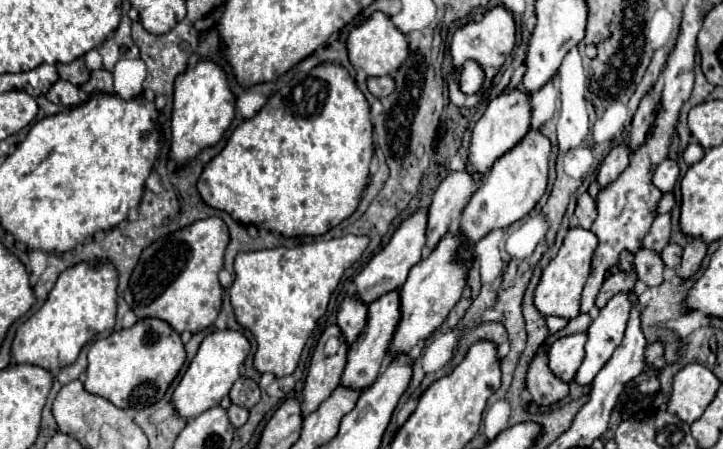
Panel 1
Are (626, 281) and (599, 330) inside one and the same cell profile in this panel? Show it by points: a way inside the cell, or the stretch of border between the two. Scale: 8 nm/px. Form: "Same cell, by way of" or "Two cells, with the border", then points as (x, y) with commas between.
Two cells, with the border (596, 311), (603, 309), (606, 306), (606, 303), (608, 303), (608, 301), (612, 299), (613, 296), (619, 295), (621, 292), (628, 292)

